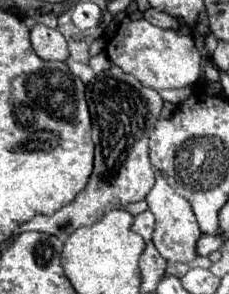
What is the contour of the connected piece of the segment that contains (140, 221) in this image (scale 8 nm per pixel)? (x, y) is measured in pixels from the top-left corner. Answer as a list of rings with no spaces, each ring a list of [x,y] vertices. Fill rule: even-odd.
[[[145,211],[145,213],[141,213],[141,215],[135,217],[135,221],[131,225],[131,231],[139,233],[145,239],[145,243],[149,243],[151,241],[151,235],[153,235],[153,227],[155,227],[153,213],[151,211]]]

